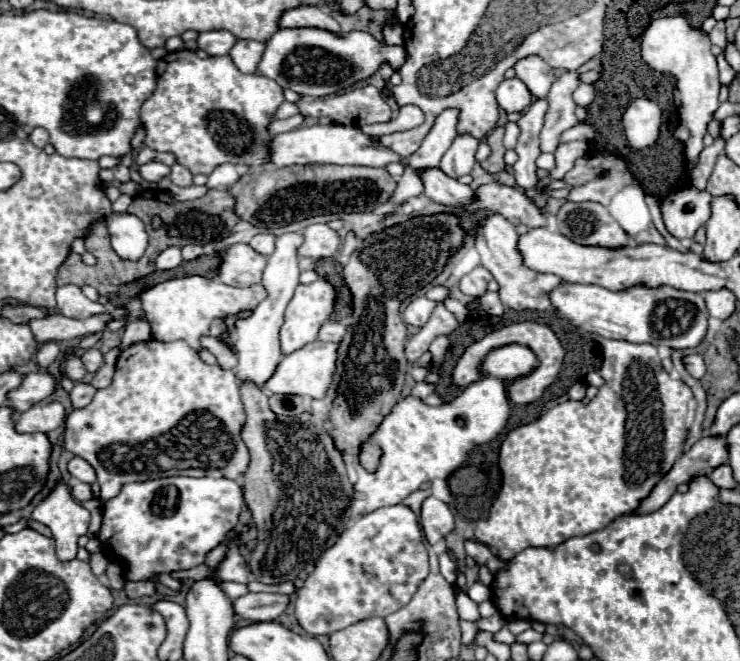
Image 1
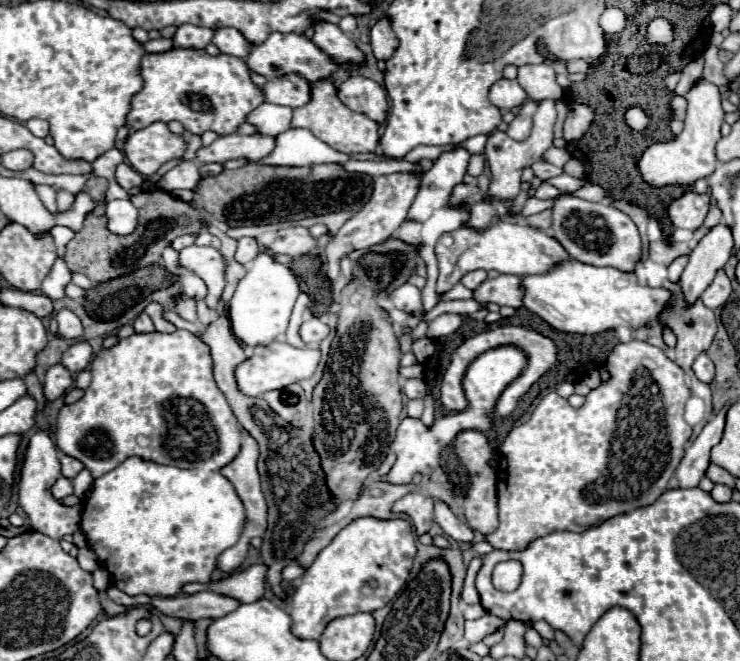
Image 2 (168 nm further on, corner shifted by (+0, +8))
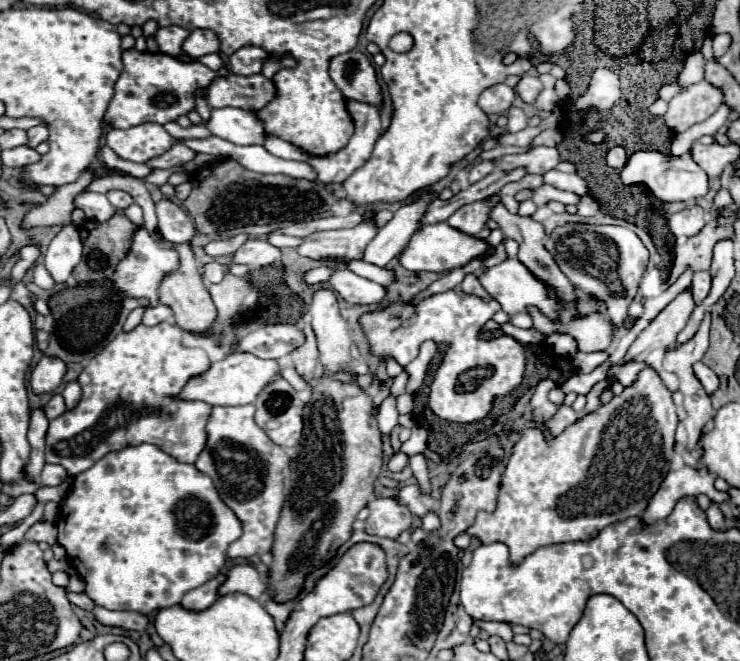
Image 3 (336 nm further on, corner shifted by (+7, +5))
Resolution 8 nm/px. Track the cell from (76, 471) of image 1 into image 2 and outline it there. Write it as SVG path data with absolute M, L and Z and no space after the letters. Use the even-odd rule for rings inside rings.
M60 454L60 464L62 464L62 476L66 478L76 478L78 472L84 468L84 464L72 456L66 456L66 454Z

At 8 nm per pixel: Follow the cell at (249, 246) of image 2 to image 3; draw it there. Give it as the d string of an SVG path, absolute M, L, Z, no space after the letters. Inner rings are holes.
M211 261L203 267L203 281L205 283L219 283L223 279L223 275L225 275L225 267L217 261Z

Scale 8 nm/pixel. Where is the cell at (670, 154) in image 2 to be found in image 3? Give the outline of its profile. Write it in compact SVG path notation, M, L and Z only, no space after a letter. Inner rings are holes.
M637 151L629 157L625 169L621 171L621 179L625 185L643 183L661 203L699 199L707 193L707 173L691 159L689 153L675 159L659 151Z

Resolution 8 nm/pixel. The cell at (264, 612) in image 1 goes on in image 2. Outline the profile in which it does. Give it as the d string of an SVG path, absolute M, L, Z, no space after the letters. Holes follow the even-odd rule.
M196 592L196 594L178 594L172 598L152 598L152 606L168 616L178 618L222 618L240 606L242 602L216 594L216 592Z

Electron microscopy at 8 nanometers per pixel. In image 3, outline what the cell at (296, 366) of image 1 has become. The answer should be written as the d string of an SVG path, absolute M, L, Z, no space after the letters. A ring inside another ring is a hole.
M231 353L225 359L211 363L211 367L189 379L189 385L185 385L185 389L177 395L177 399L185 399L185 401L205 401L211 407L217 405L225 405L225 407L233 407L233 405L247 405L247 403L255 403L257 395L261 393L261 389L275 377L277 373L277 361L273 359L259 359L251 353Z

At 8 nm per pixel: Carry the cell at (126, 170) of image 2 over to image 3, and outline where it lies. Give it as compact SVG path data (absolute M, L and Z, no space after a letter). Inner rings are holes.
M109 191L107 197L109 197L111 205L113 205L117 211L125 211L125 209L133 203L133 197L131 197L129 193L125 193L125 191Z

